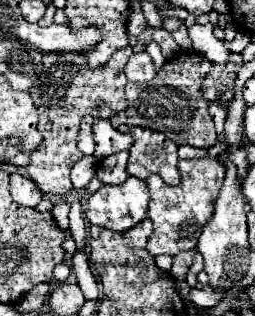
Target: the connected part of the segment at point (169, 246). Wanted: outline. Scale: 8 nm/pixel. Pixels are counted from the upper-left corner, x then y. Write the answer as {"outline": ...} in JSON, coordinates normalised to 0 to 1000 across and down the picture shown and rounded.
{"outline":[[[769,500],[769,506],[706,506],[698,538],[714,551],[714,570],[698,589],[659,589],[627,570],[627,557],[596,551],[580,576],[588,601],[588,652],[580,652],[580,690],[596,696],[604,734],[580,759],[573,791],[588,810],[620,804],[698,804],[729,791],[761,791],[776,747],[816,703],[816,684],[831,684],[831,633],[847,627],[847,608],[863,601],[863,582],[878,570],[878,525],[847,500]]]}

